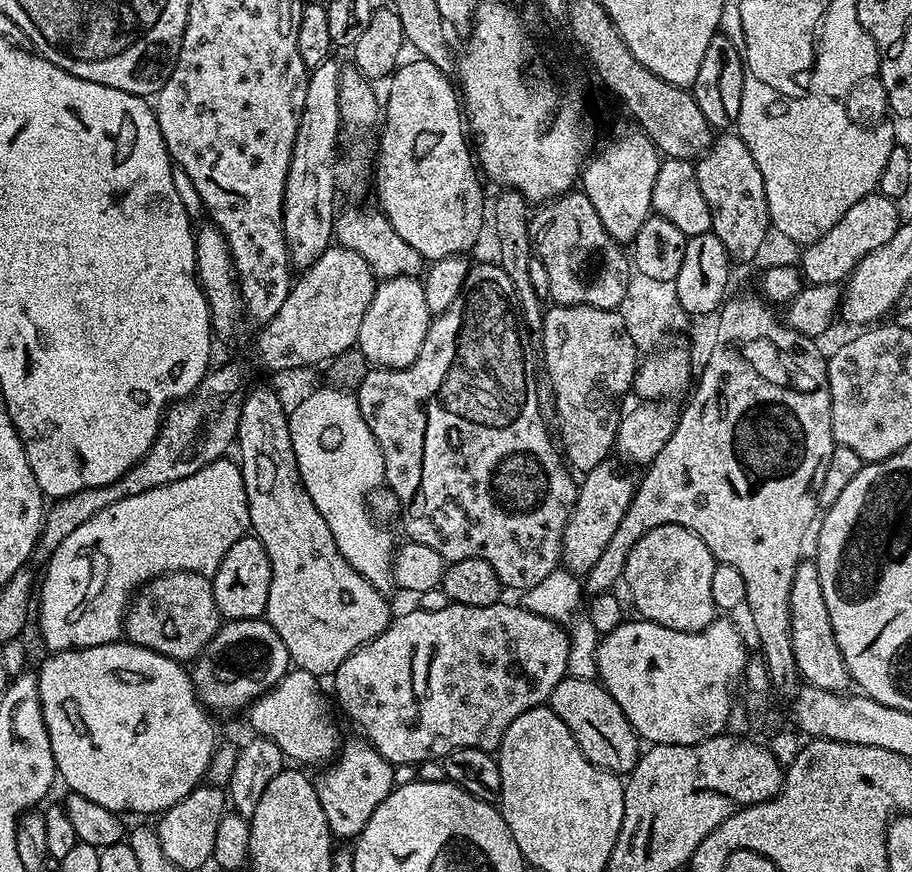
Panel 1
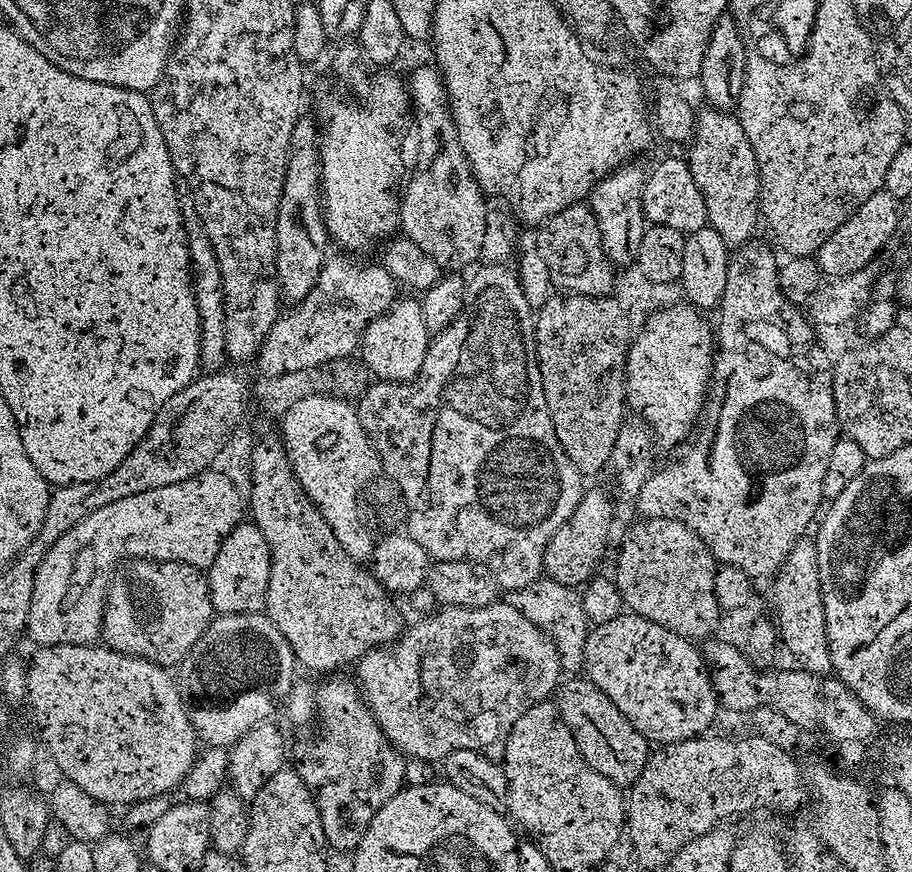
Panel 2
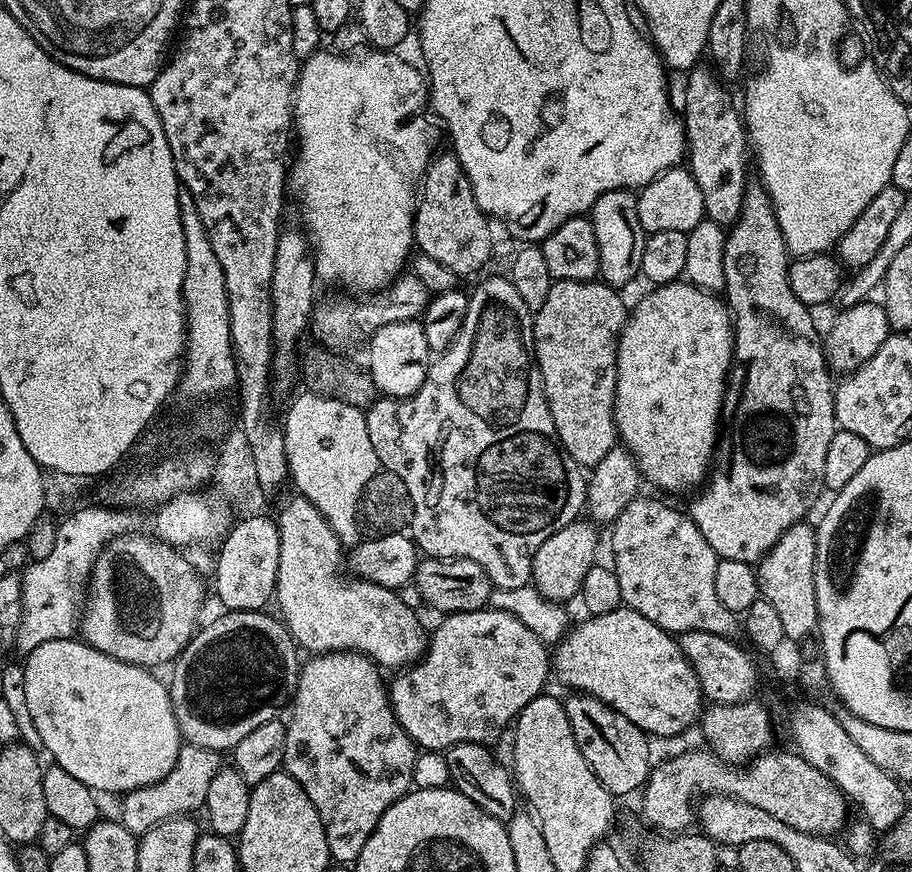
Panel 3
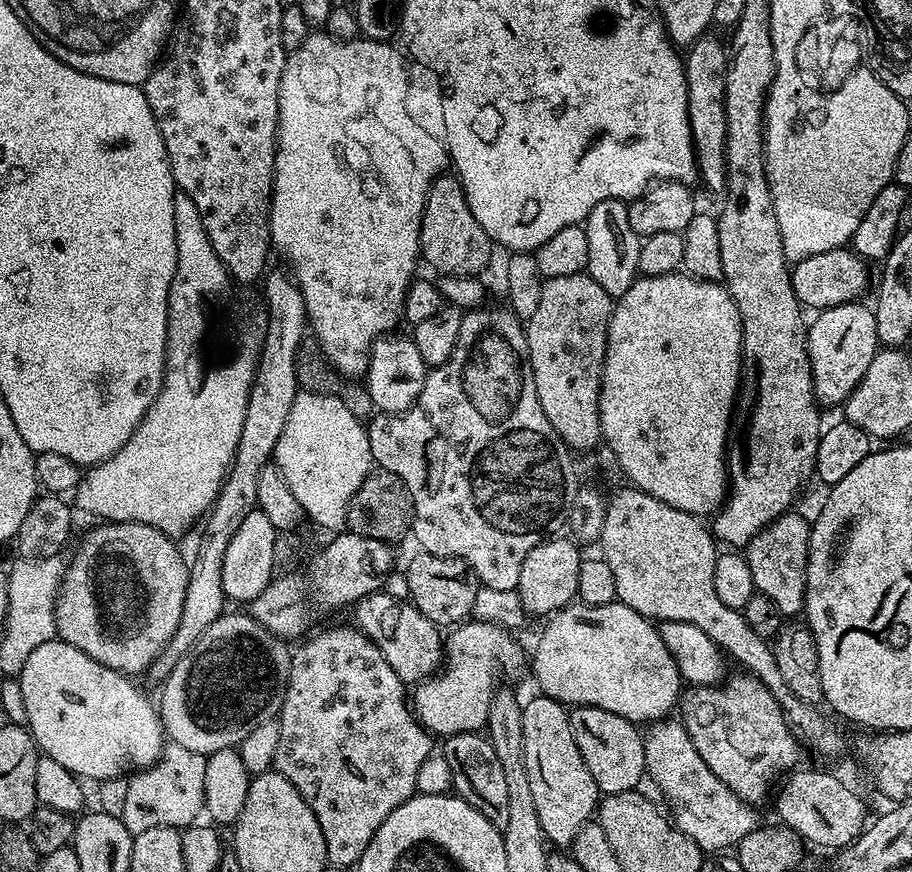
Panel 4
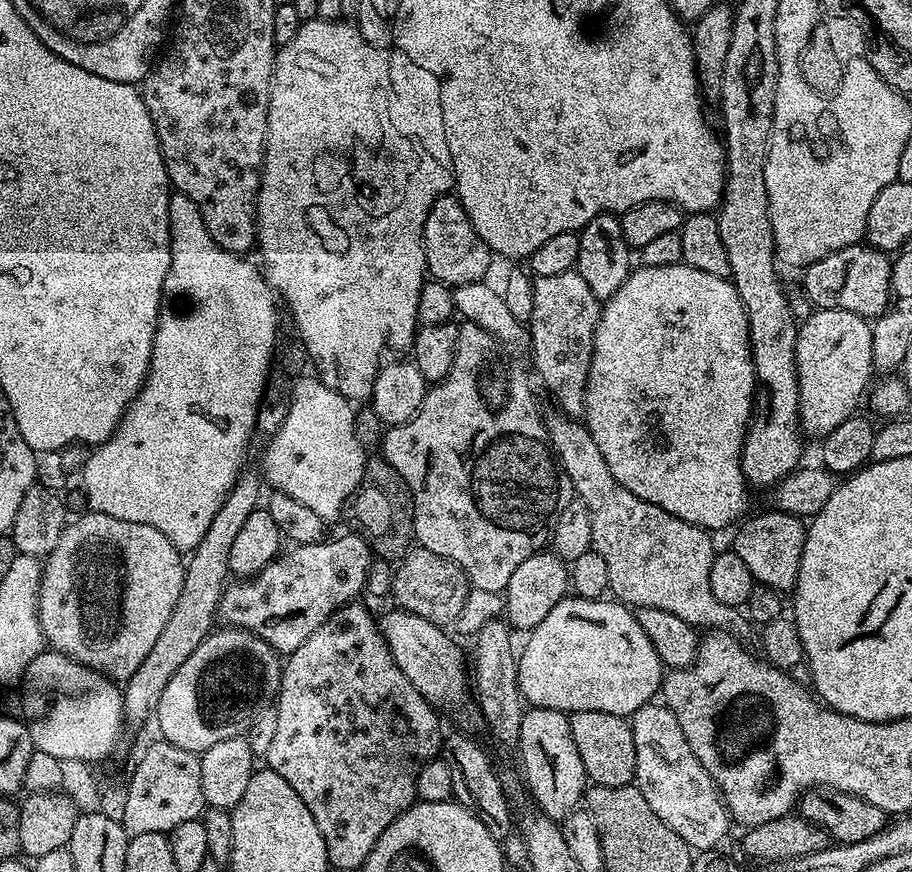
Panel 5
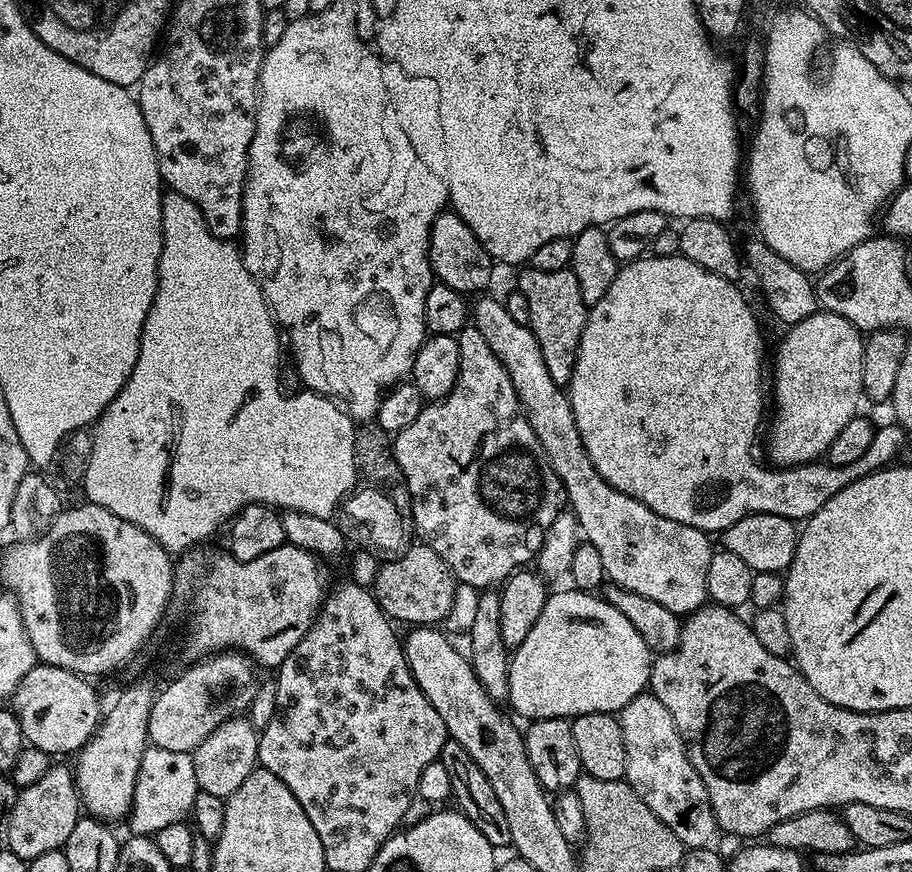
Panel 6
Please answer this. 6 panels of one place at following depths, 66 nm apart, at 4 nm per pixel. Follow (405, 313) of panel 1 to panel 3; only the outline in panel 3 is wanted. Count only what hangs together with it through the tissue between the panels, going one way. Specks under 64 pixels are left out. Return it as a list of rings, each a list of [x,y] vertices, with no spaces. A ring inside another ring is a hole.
[[[420,320],[390,322],[372,333],[366,347],[368,347],[366,367],[374,378],[377,393],[388,398],[407,398],[420,389],[428,373],[430,360],[430,349]]]

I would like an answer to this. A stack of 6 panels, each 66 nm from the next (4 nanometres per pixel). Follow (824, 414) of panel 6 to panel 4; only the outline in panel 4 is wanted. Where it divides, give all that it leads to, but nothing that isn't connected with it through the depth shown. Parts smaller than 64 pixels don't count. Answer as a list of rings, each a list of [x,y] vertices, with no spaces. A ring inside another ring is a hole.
[[[853,302],[837,308],[823,309],[817,316],[820,317],[808,324],[808,357],[816,399],[824,406],[840,406],[858,386],[858,382],[862,382],[866,366],[870,366],[881,347],[876,314],[864,302]]]

